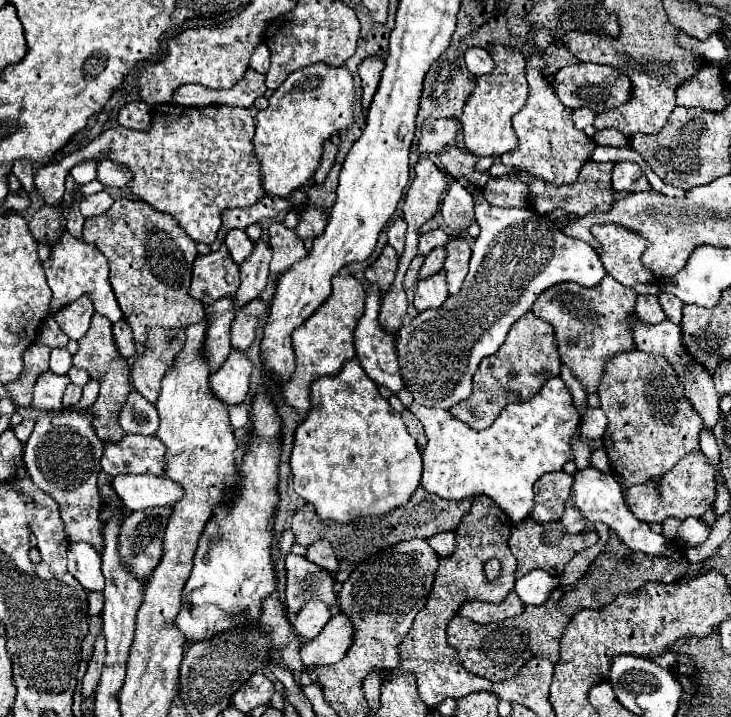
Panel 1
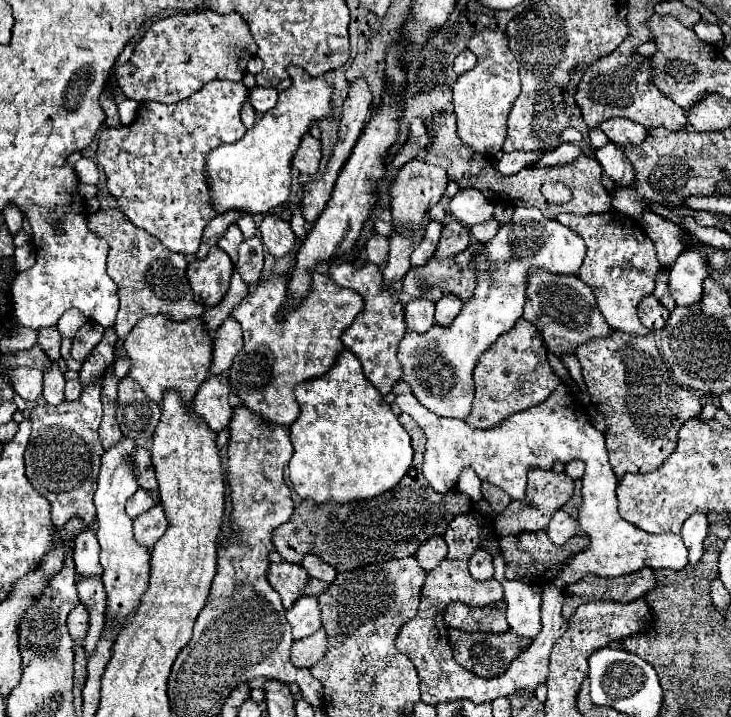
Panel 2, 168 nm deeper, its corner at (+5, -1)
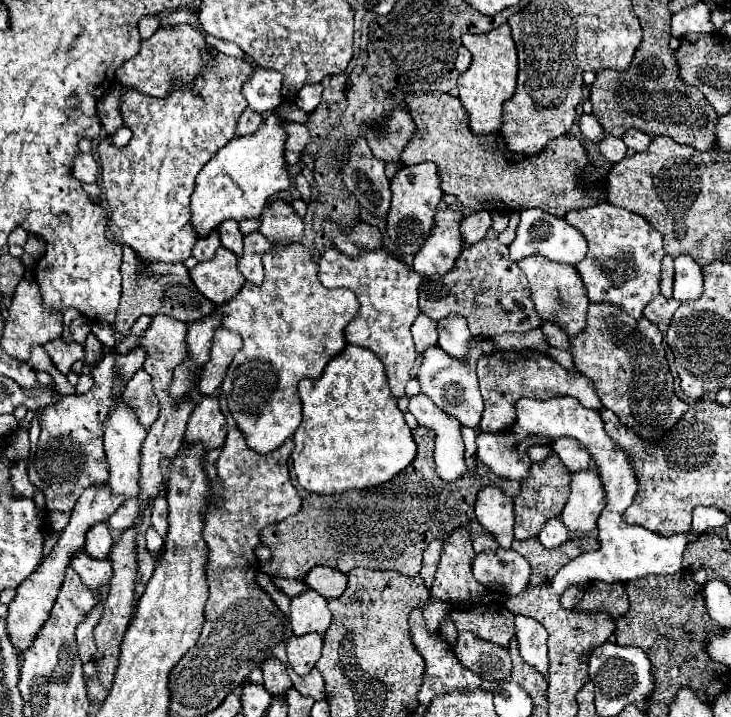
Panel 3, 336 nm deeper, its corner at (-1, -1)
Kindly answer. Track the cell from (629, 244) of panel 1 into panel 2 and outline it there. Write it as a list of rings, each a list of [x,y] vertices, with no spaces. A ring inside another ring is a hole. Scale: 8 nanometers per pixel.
[[[606,211],[602,215],[558,215],[556,217],[562,225],[576,231],[588,251],[586,259],[580,267],[578,277],[592,287],[596,295],[596,303],[600,313],[604,315],[606,323],[612,329],[620,329],[632,335],[646,335],[650,329],[646,329],[638,319],[638,303],[642,297],[652,294],[654,279],[660,269],[660,263],[656,259],[656,249],[652,239],[646,235],[646,231],[638,225],[638,221],[618,213],[618,211]]]

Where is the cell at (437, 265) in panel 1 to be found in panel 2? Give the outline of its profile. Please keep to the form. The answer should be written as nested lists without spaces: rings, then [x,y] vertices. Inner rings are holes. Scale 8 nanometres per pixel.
[[[450,221],[442,229],[442,237],[436,249],[438,259],[448,259],[450,255],[458,255],[458,251],[470,245],[470,227],[458,221]]]

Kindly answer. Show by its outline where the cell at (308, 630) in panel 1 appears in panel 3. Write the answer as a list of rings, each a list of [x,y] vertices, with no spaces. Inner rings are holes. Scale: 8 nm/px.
[[[306,591],[292,599],[290,603],[290,625],[294,635],[306,633],[320,633],[324,635],[332,617],[326,607],[326,599],[316,591]]]

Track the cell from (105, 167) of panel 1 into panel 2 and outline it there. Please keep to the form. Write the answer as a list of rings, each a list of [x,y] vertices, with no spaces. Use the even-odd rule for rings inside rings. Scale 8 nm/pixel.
[[[82,157],[82,159],[74,165],[74,169],[76,169],[76,175],[78,175],[80,183],[92,183],[92,185],[98,183],[100,171],[98,171],[98,167],[96,167],[96,163],[94,163],[92,159]]]

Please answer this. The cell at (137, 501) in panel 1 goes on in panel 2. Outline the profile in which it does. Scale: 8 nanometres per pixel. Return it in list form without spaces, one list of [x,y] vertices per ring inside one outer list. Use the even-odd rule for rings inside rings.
[[[142,487],[128,499],[128,503],[126,503],[126,513],[132,517],[132,519],[136,519],[138,515],[142,515],[144,511],[148,511],[150,507],[154,507],[154,503],[156,503],[156,499],[148,493],[148,491],[144,491]]]

